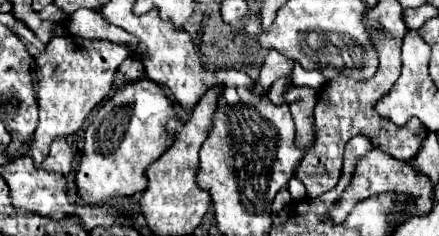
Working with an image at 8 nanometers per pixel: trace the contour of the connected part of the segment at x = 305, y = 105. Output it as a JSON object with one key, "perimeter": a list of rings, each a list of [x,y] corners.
{"perimeter":[[[278,80],[270,92],[268,98],[274,104],[288,102],[292,110],[292,118],[296,122],[296,144],[302,148],[310,148],[314,142],[314,106],[316,106],[316,90],[308,86],[290,86],[286,94],[282,94],[284,80]]]}

